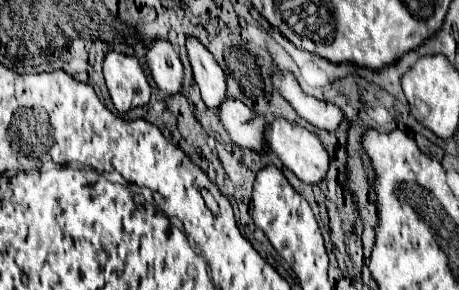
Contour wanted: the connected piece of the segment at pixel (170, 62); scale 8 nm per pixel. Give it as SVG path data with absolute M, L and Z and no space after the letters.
M156 40L148 46L146 58L156 86L166 94L178 94L182 90L184 72L174 46L166 40Z

